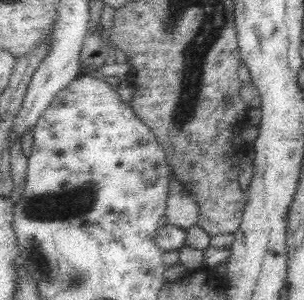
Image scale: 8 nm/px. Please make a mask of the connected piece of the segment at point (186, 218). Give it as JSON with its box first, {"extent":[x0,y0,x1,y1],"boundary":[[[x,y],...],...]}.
{"extent":[166,180,198,229],"boundary":[[[171,180],[168,186],[166,216],[169,223],[181,229],[198,224],[198,204],[177,180]]]}

